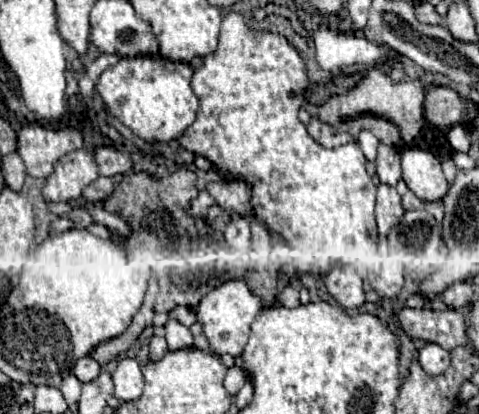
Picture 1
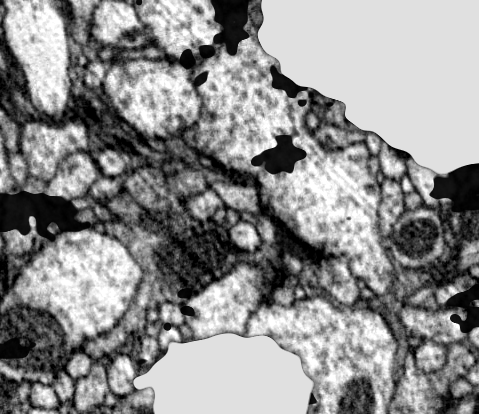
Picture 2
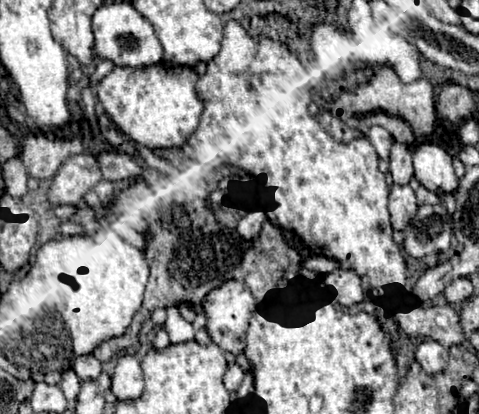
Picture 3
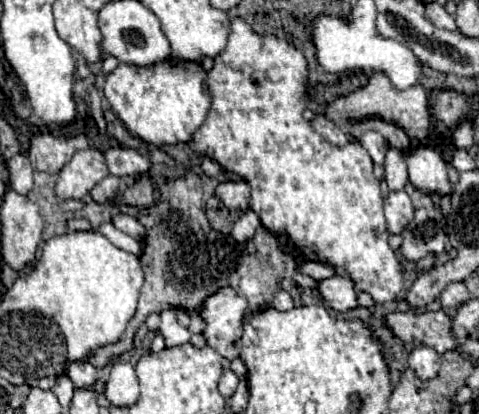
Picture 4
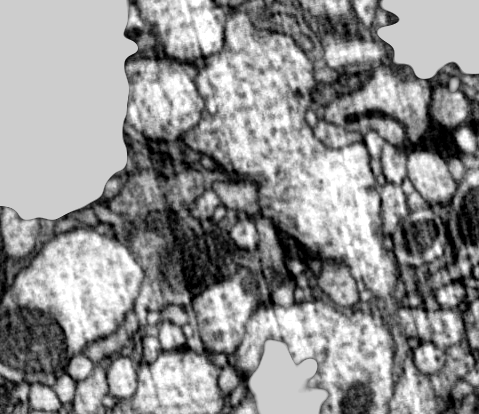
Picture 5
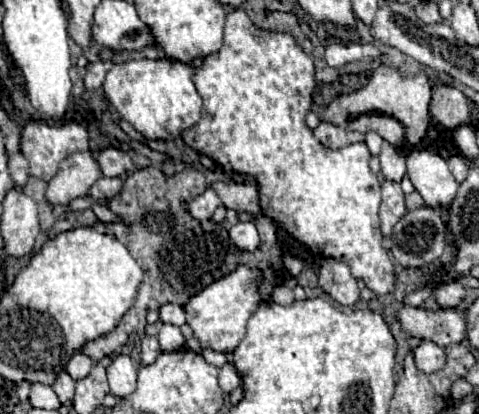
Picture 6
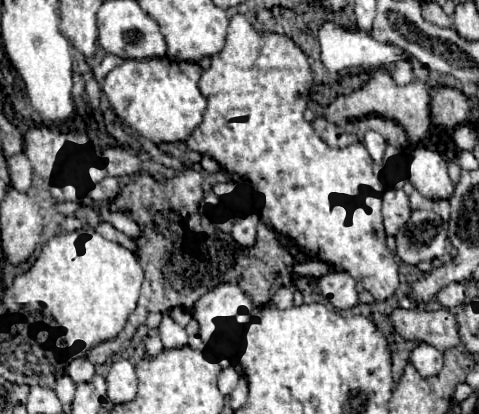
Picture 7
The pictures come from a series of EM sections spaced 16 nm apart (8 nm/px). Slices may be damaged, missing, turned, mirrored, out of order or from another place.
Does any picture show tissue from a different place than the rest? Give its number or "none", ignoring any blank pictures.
none

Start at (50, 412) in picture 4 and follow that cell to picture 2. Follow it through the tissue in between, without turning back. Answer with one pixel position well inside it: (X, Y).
(45, 396)

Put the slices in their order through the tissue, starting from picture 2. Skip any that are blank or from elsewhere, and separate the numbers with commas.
2, 6, 5, 1, 7, 3, 4

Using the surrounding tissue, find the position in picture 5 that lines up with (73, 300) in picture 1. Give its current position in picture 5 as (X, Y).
(67, 300)

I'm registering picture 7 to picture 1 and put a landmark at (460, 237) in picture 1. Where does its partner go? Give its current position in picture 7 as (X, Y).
(466, 236)

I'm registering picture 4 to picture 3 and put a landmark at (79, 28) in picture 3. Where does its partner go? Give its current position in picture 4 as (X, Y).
(85, 23)

